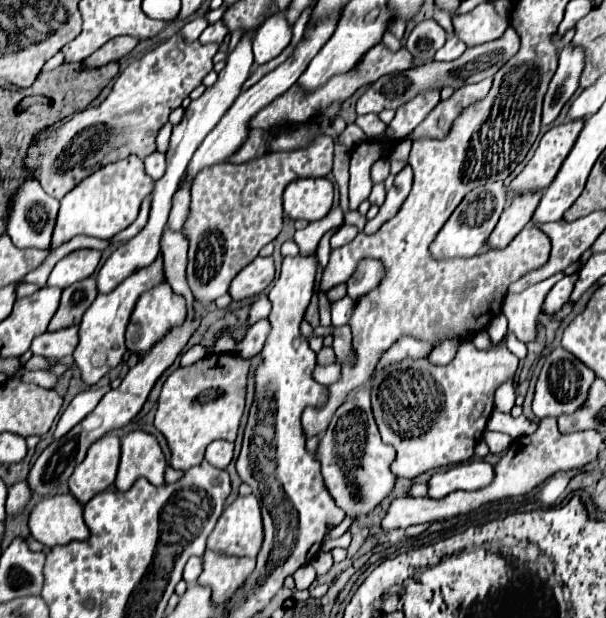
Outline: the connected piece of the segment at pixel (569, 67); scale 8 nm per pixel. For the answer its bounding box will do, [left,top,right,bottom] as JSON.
[543,44,583,124]

